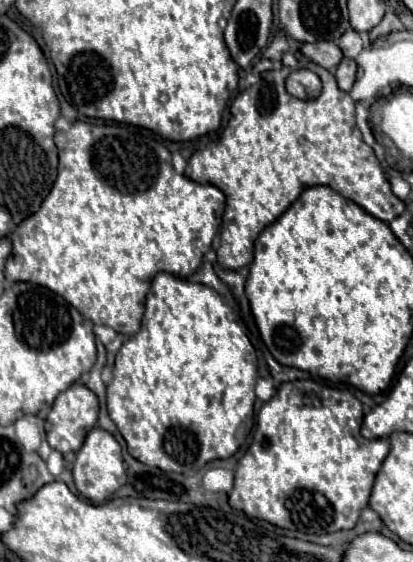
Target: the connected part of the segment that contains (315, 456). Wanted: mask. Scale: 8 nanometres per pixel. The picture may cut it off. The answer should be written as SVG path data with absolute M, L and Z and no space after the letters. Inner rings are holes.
M301 379L301 381L281 383L277 393L273 395L273 399L269 399L259 411L257 431L253 435L253 443L251 443L249 451L239 459L237 469L235 469L235 485L233 485L231 493L229 493L229 505L233 509L239 509L239 511L247 513L249 517L263 519L263 521L269 521L271 525L277 525L281 529L295 529L295 531L301 531L301 533L323 535L323 533L335 533L335 531L341 531L341 529L353 529L357 519L359 519L361 509L367 507L367 503L369 503L369 495L371 495L371 487L373 487L375 475L377 475L385 455L389 453L389 441L387 439L380 438L380 441L367 441L365 437L361 437L361 433L359 433L361 421L363 421L361 403L347 389L335 389L335 387L329 387L329 385L319 383L315 379Z

